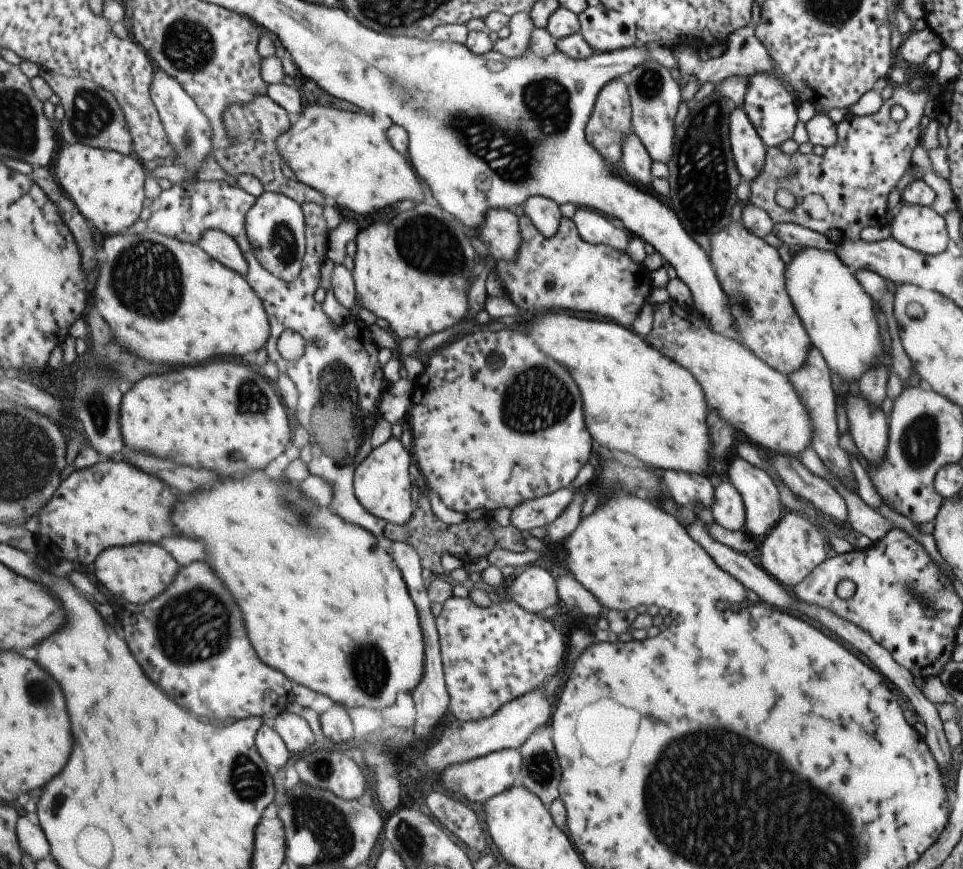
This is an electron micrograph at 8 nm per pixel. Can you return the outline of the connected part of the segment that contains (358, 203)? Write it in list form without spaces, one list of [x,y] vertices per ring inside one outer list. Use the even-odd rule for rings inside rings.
[[[312,103],[303,106],[299,118],[290,124],[281,134],[275,137],[275,146],[283,162],[291,169],[297,180],[317,191],[329,204],[353,214],[365,216],[385,206],[393,206],[399,200],[421,202],[421,186],[411,164],[389,148],[389,142],[379,126],[369,117],[369,113],[359,110],[350,112],[338,110],[331,106]]]

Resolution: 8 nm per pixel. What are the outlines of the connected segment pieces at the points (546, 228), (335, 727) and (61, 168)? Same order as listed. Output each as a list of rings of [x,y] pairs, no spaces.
[[[531,195],[524,198],[522,212],[530,218],[535,228],[545,236],[551,237],[557,230],[560,218],[559,207],[556,202],[547,197]]]
[[[333,704],[327,712],[319,715],[321,734],[331,744],[341,744],[351,740],[353,736],[352,724],[346,709],[341,705]]]
[[[83,143],[67,144],[58,154],[55,171],[67,195],[104,236],[117,235],[125,228],[129,230],[147,214],[143,204],[147,200],[145,180],[149,173],[136,154],[126,155]]]

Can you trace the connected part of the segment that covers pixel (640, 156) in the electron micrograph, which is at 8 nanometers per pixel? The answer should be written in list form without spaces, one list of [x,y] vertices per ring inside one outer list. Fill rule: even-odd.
[[[634,131],[625,135],[620,142],[620,160],[623,172],[631,178],[631,184],[649,189],[649,184],[653,180],[649,172],[652,158],[647,154],[643,143],[637,138]]]

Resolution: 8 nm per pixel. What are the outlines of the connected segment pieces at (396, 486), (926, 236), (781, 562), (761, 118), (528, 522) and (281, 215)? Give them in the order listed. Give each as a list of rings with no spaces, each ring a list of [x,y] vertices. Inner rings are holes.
[[[389,437],[376,448],[371,449],[364,459],[355,467],[352,485],[355,498],[359,504],[373,516],[387,523],[402,525],[406,523],[413,512],[411,507],[411,492],[409,491],[409,464],[413,462],[399,439]]]
[[[900,203],[890,225],[891,237],[911,250],[934,255],[947,248],[943,217],[930,207]]]
[[[787,513],[779,519],[759,543],[759,566],[782,586],[795,586],[821,561],[829,556],[826,538],[818,525],[801,518],[797,513]]]
[[[755,73],[753,76],[745,78],[749,78],[749,82],[742,98],[741,107],[764,146],[766,148],[778,147],[788,138],[792,138],[792,132],[797,122],[797,103],[780,83],[780,80],[773,75]]]
[[[559,489],[549,494],[524,500],[510,510],[509,522],[517,531],[530,531],[533,527],[545,527],[561,514],[571,500],[573,492]]]
[[[263,191],[245,213],[243,227],[251,251],[262,268],[286,283],[297,278],[306,251],[304,216],[300,205],[288,196]]]

